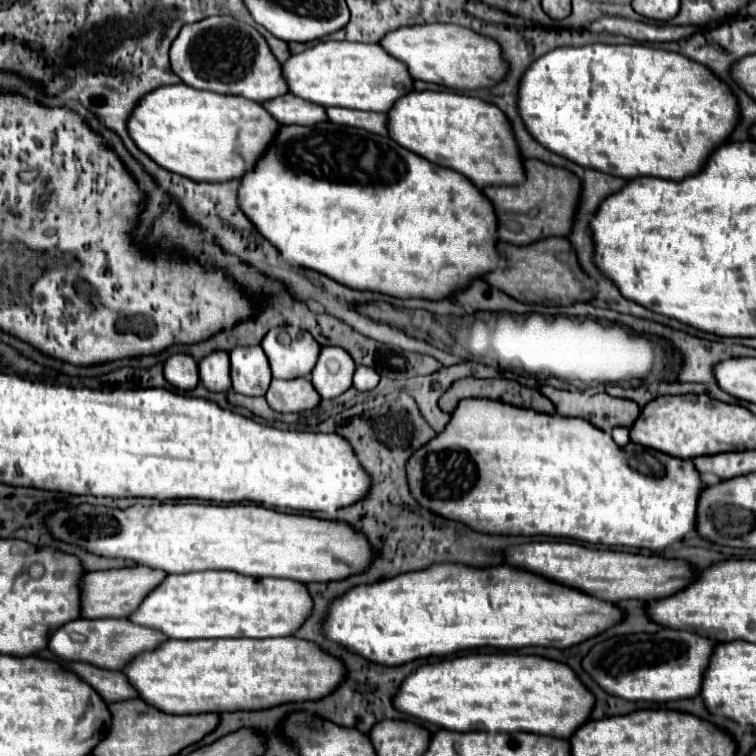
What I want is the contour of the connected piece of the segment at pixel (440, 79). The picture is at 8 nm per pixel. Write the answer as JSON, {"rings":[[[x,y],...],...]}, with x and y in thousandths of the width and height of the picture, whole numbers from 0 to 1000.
{"rings":[[[602,32],[536,34],[515,42],[504,61],[541,87],[549,106],[573,108],[599,119],[631,119],[657,114],[671,101],[671,82],[663,77],[663,61],[639,45]]]}

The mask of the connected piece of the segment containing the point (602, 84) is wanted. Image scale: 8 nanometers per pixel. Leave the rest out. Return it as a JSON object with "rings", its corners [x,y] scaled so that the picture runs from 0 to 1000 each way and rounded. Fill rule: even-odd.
{"rings":[[[851,58],[734,63],[708,79],[692,98],[687,111],[687,151],[708,185],[766,220],[821,235],[869,233],[882,238],[925,230],[935,206],[967,180],[980,156],[975,127],[940,93],[914,82],[903,71]]]}

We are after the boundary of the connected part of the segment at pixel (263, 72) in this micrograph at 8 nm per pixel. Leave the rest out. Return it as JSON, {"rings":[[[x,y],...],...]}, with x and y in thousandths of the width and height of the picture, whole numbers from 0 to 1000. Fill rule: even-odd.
{"rings":[[[276,21],[266,29],[247,32],[226,61],[226,90],[253,116],[279,119],[287,124],[311,124],[337,135],[353,135],[358,130],[380,124],[380,108],[374,108],[374,87],[361,74],[351,50],[329,32],[306,21]],[[271,58],[271,98],[261,90],[258,66]]]}

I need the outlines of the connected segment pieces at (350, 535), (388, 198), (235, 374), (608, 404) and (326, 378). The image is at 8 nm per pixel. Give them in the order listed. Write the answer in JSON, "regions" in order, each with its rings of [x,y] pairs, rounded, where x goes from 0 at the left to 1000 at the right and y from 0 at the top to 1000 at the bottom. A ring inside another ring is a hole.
{"regions":[[[[202,667],[202,669],[173,669],[168,675],[152,675],[152,672],[136,672],[136,669],[94,669],[94,672],[83,672],[75,675],[73,680],[67,680],[62,685],[62,698],[67,701],[67,706],[75,714],[91,717],[91,720],[102,720],[123,733],[131,735],[147,735],[147,738],[168,738],[176,741],[181,746],[197,749],[197,751],[210,751],[218,754],[221,759],[239,759],[239,757],[261,757],[261,754],[308,754],[316,759],[327,759],[327,762],[364,762],[364,765],[382,765],[382,767],[393,767],[393,770],[443,770],[443,767],[456,767],[462,762],[470,759],[480,759],[480,754],[485,754],[485,743],[491,743],[491,722],[485,722],[485,712],[480,712],[480,706],[475,706],[475,701],[470,701],[467,696],[459,696],[459,690],[448,690],[448,688],[425,688],[417,683],[401,683],[401,680],[377,680],[377,677],[366,677],[366,675],[356,675],[348,669],[337,669],[337,667],[306,667],[306,669],[282,669],[282,667]]],[[[425,161],[417,167],[372,167],[364,185],[356,190],[351,206],[340,214],[337,225],[327,228],[319,235],[319,275],[327,283],[327,288],[340,299],[340,304],[374,336],[377,344],[396,349],[401,354],[419,357],[443,373],[462,378],[467,384],[491,384],[504,386],[522,394],[560,394],[560,397],[586,397],[602,392],[618,373],[626,373],[631,368],[639,368],[639,362],[647,362],[649,357],[657,357],[668,352],[668,344],[663,333],[657,331],[657,283],[649,270],[649,265],[618,235],[612,235],[607,228],[575,220],[573,214],[565,214],[565,209],[528,193],[515,180],[491,177],[485,172],[448,167],[440,161]]],[[[313,458],[306,468],[308,516],[321,524],[351,524],[358,489],[345,458]]],[[[716,511],[716,521],[721,521],[739,550],[750,553],[774,553],[790,566],[808,571],[813,563],[835,563],[845,550],[845,537],[827,526],[811,526],[806,521],[776,524],[774,519],[753,519],[737,516],[729,511]]],[[[430,458],[425,460],[419,484],[411,492],[411,505],[425,526],[440,529],[464,513],[467,492],[470,479],[454,460]]]]}

